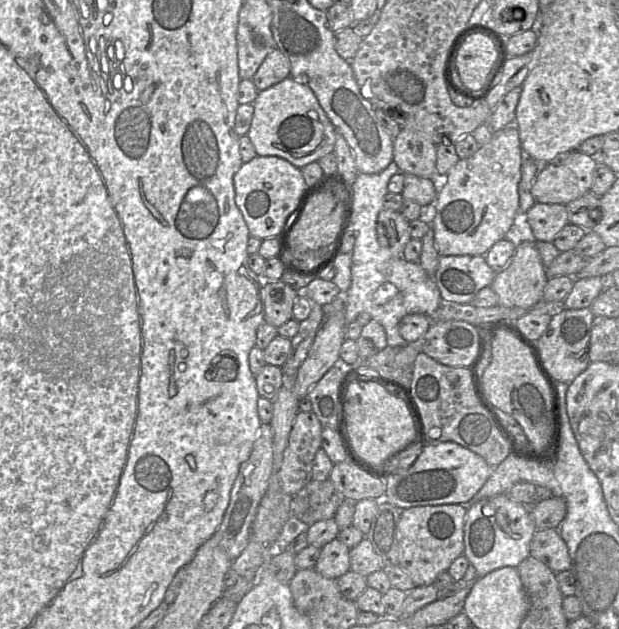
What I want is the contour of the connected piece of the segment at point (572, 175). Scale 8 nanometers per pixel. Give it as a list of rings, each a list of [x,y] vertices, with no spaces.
[[[580,151],[562,153],[541,168],[534,180],[531,193],[537,203],[567,205],[590,191],[594,171],[598,167],[596,157],[588,156]]]

